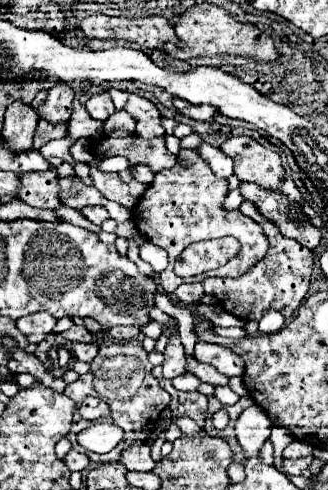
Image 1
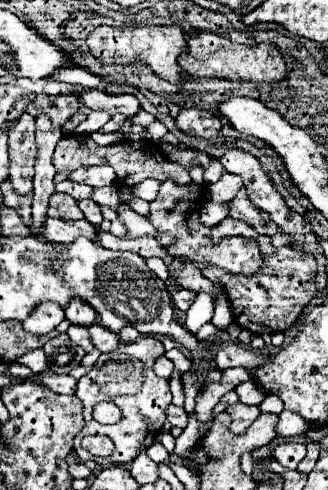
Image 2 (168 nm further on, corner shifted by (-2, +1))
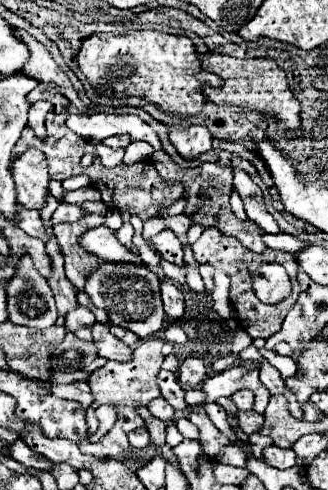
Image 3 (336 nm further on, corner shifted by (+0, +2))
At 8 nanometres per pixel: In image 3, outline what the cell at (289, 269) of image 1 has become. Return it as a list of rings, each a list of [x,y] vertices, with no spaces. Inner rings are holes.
[[[205,229],[203,235],[191,245],[193,247],[193,253],[195,253],[195,259],[203,265],[215,265],[217,269],[223,269],[223,271],[231,271],[229,273],[229,279],[231,279],[231,305],[237,313],[237,319],[239,319],[239,325],[255,339],[255,337],[271,337],[273,333],[277,333],[281,329],[281,323],[285,319],[285,315],[289,313],[289,309],[295,305],[297,301],[297,295],[299,295],[299,283],[295,279],[297,275],[297,261],[295,261],[295,255],[291,253],[285,253],[285,251],[273,251],[273,249],[267,249],[265,253],[253,253],[251,249],[245,249],[239,241],[235,241],[235,237],[225,237],[225,233],[221,233],[219,229]],[[265,263],[279,263],[283,265],[287,271],[289,271],[289,277],[291,277],[291,283],[293,283],[293,291],[289,297],[285,297],[283,301],[275,303],[275,305],[267,305],[267,303],[261,303],[253,291],[253,273],[265,265]]]

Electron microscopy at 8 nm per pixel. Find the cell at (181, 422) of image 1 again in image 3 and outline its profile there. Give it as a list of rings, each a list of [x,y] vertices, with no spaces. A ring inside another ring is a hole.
[[[161,397],[155,399],[153,403],[149,403],[149,411],[151,411],[153,417],[157,417],[157,419],[161,419],[165,423],[171,423],[173,421],[173,413],[175,413],[175,409]]]

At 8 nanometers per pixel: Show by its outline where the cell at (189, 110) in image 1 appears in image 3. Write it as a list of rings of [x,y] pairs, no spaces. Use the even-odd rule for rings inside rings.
[[[173,125],[169,139],[175,145],[175,149],[187,159],[193,159],[199,153],[205,153],[207,149],[211,149],[211,141],[213,141],[209,129],[203,125],[191,125],[191,127]]]

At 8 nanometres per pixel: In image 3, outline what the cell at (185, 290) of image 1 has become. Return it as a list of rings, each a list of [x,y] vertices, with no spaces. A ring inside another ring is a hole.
[[[171,281],[161,283],[161,299],[169,319],[179,319],[185,313],[185,297],[183,291],[177,289]]]

